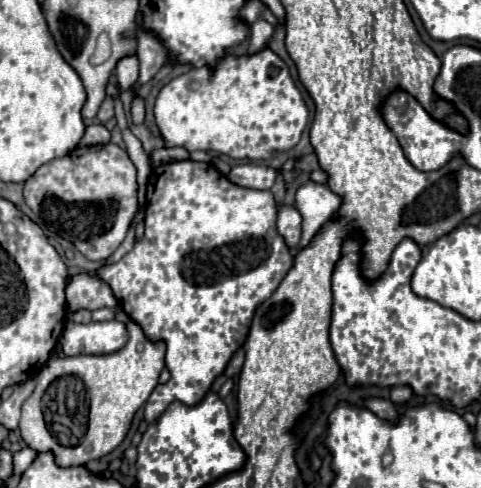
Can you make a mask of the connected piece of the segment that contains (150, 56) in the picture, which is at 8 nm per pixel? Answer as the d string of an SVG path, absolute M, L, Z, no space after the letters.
M143 31L137 39L137 57L141 63L141 73L137 83L133 85L133 91L139 91L139 87L151 81L153 75L163 67L163 63L167 61L167 49L153 33Z

